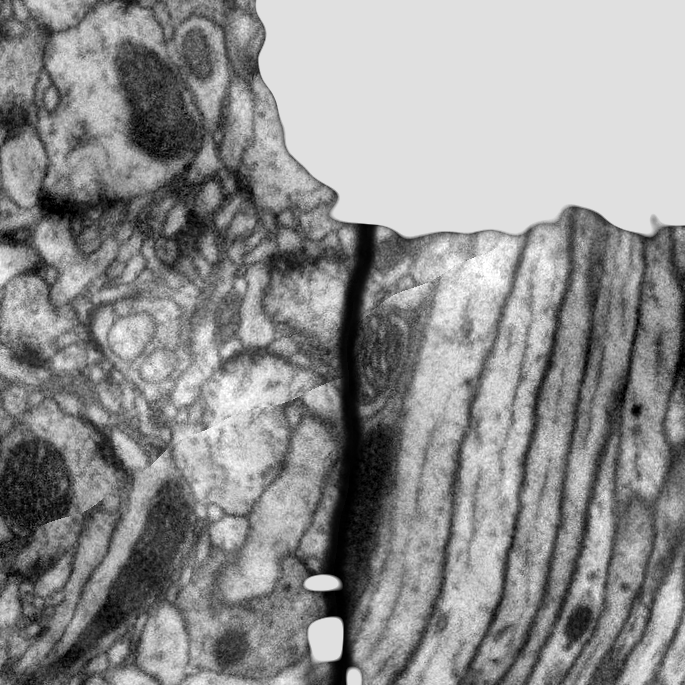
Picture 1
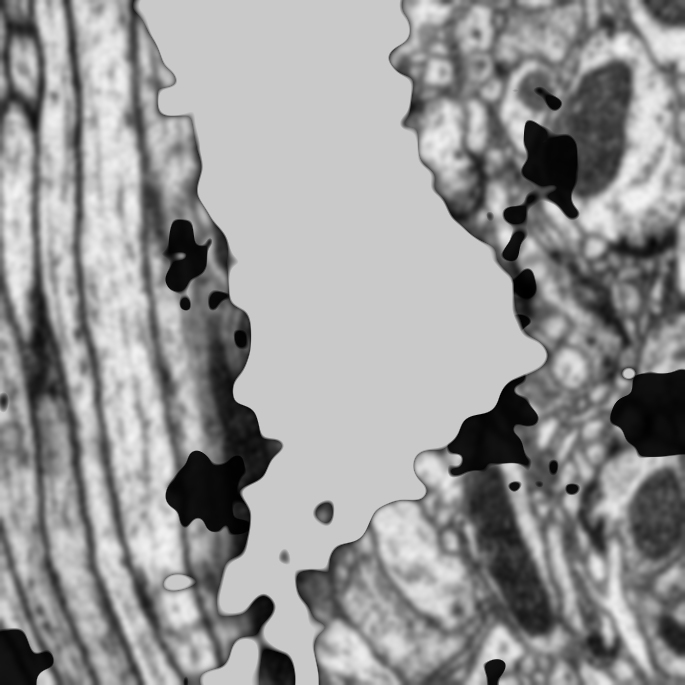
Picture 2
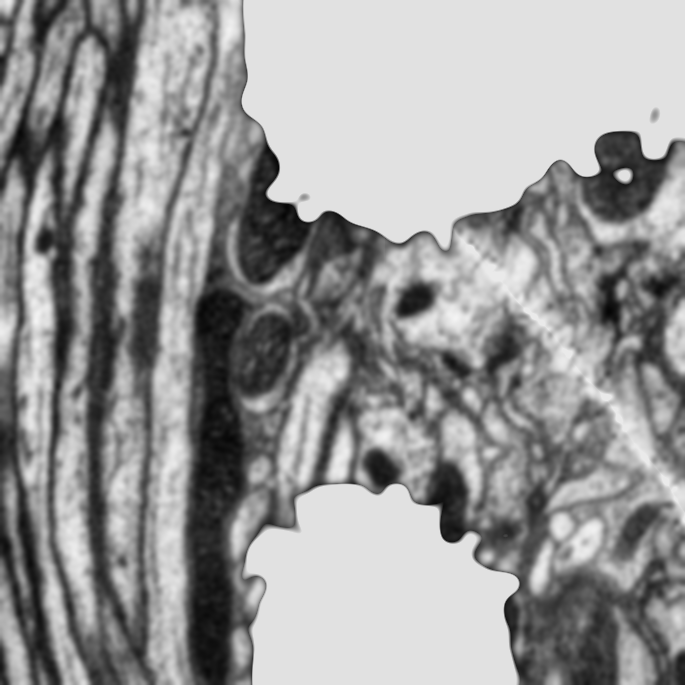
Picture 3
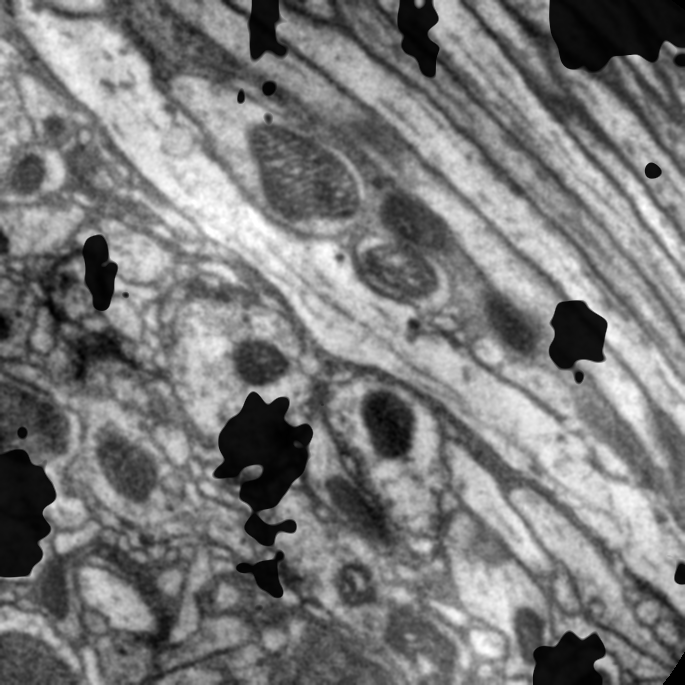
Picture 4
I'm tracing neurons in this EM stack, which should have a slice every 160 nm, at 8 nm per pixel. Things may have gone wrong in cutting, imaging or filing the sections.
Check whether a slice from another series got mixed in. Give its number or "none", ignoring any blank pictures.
none

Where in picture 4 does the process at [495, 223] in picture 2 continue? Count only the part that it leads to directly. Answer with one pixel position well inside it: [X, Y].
[177, 443]

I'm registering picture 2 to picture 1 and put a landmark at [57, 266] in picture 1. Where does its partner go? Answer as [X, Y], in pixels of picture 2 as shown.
[654, 305]

